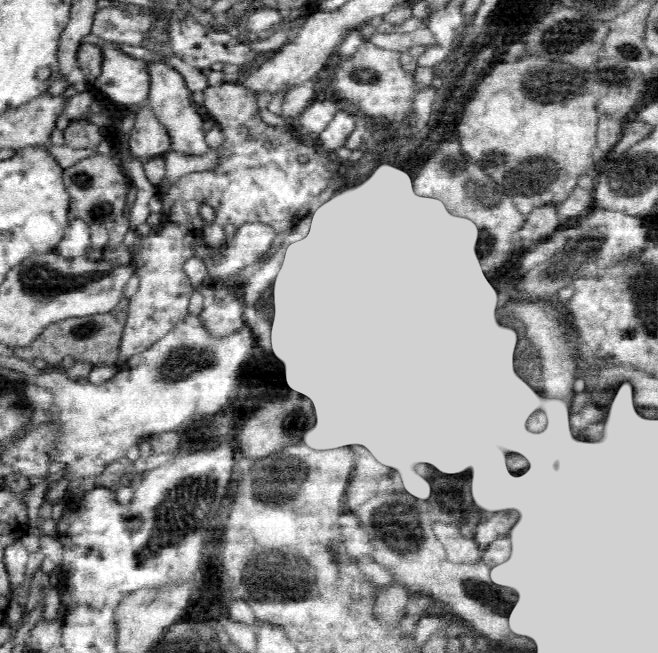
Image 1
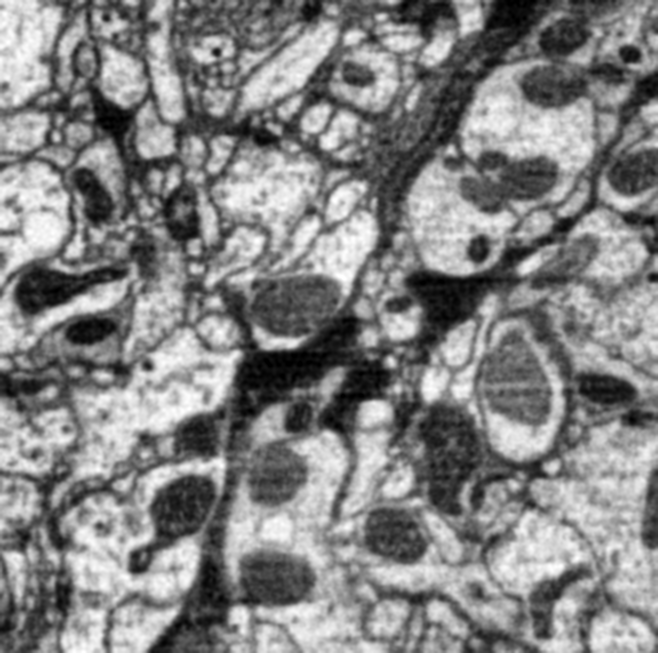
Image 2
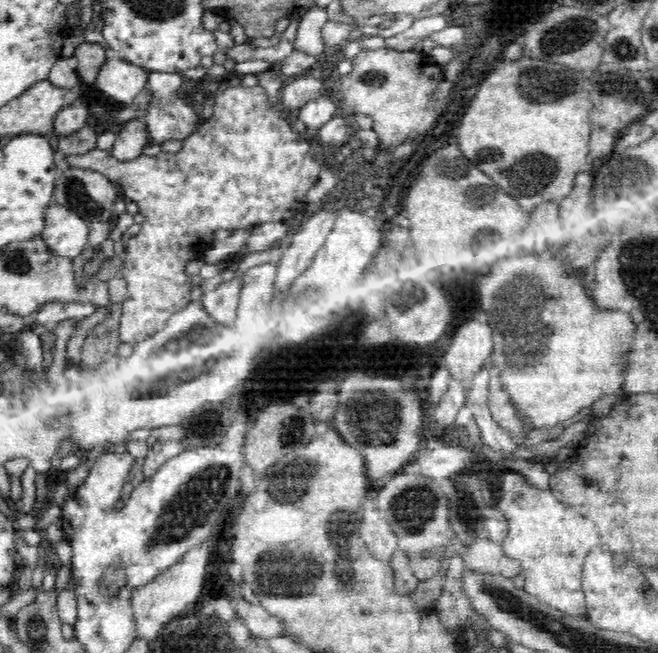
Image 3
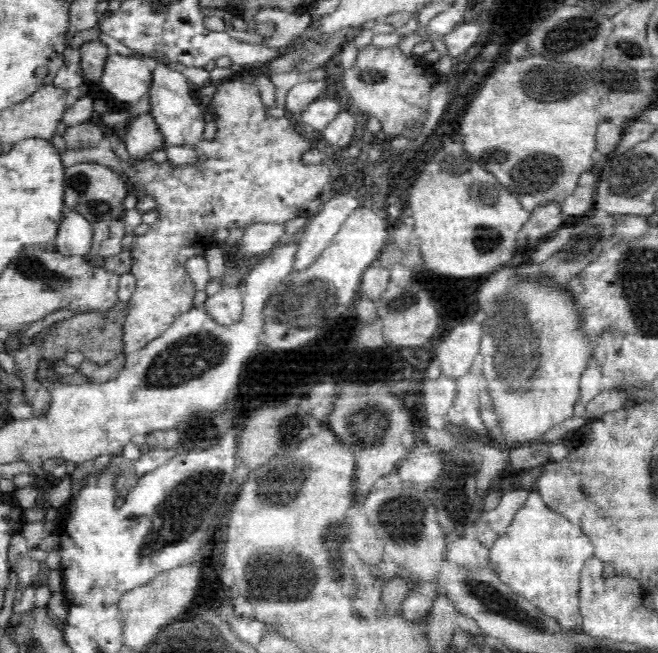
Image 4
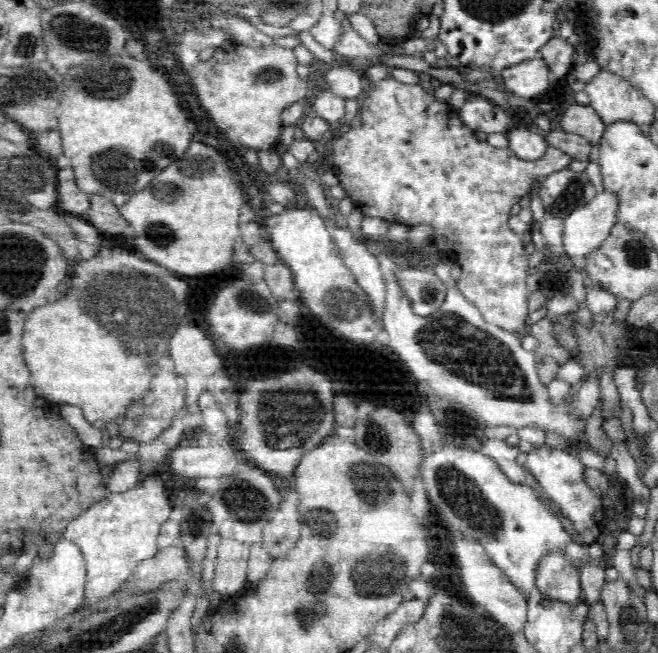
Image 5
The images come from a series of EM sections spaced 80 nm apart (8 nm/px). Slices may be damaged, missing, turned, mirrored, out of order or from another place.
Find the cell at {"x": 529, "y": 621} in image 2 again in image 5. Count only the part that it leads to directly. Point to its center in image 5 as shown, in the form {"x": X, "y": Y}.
{"x": 117, "y": 531}

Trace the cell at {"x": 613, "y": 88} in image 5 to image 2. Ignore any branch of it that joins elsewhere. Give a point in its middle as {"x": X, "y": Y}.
{"x": 24, "y": 132}

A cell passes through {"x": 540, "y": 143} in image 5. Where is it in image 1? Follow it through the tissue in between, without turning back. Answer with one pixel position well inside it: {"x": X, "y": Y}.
{"x": 150, "y": 139}

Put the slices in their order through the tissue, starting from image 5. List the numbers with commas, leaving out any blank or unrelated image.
5, 3, 4, 1, 2

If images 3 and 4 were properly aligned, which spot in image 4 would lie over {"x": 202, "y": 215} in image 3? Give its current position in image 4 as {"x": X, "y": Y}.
{"x": 209, "y": 213}

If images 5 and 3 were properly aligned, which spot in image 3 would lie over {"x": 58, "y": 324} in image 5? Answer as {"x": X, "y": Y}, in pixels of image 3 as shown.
{"x": 606, "y": 322}

